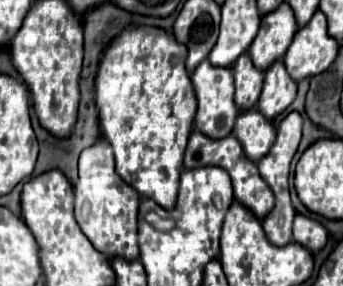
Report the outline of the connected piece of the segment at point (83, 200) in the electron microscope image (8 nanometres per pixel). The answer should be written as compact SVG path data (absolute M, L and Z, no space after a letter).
M98 140L94 146L82 150L78 162L80 178L74 186L74 212L86 238L92 246L108 258L120 256L126 260L138 260L138 204L140 194L128 186L114 170L112 146L106 140Z

